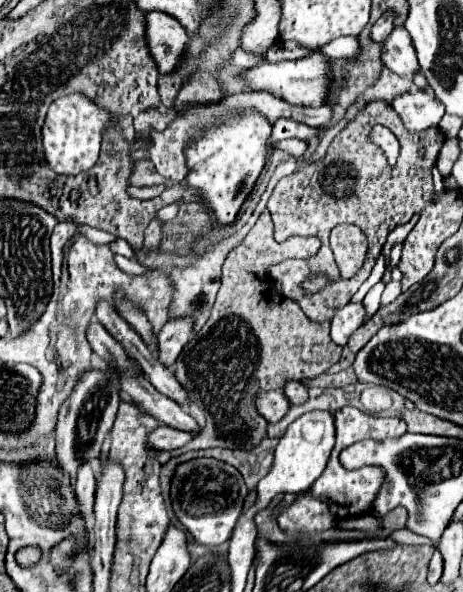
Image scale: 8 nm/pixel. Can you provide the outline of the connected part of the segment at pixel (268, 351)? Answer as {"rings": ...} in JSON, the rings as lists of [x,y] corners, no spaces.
{"rings":[[[264,210],[256,226],[248,232],[248,236],[242,240],[238,248],[234,248],[222,268],[222,286],[212,310],[210,320],[204,324],[204,328],[198,332],[196,338],[192,338],[184,350],[180,352],[176,360],[176,380],[184,386],[190,400],[198,404],[206,414],[206,428],[202,430],[196,440],[192,440],[188,446],[171,451],[162,451],[158,454],[161,465],[166,464],[172,457],[184,454],[194,448],[244,448],[250,450],[256,446],[262,436],[266,434],[268,422],[260,418],[260,412],[256,410],[256,394],[268,392],[268,390],[284,390],[286,382],[290,380],[308,380],[316,378],[318,374],[326,372],[332,364],[340,360],[342,346],[334,344],[328,330],[330,324],[318,324],[312,322],[294,300],[282,298],[276,288],[272,286],[268,268],[272,264],[280,263],[288,258],[310,258],[317,254],[321,246],[316,237],[292,236],[283,243],[274,240],[274,226],[270,212]]]}

